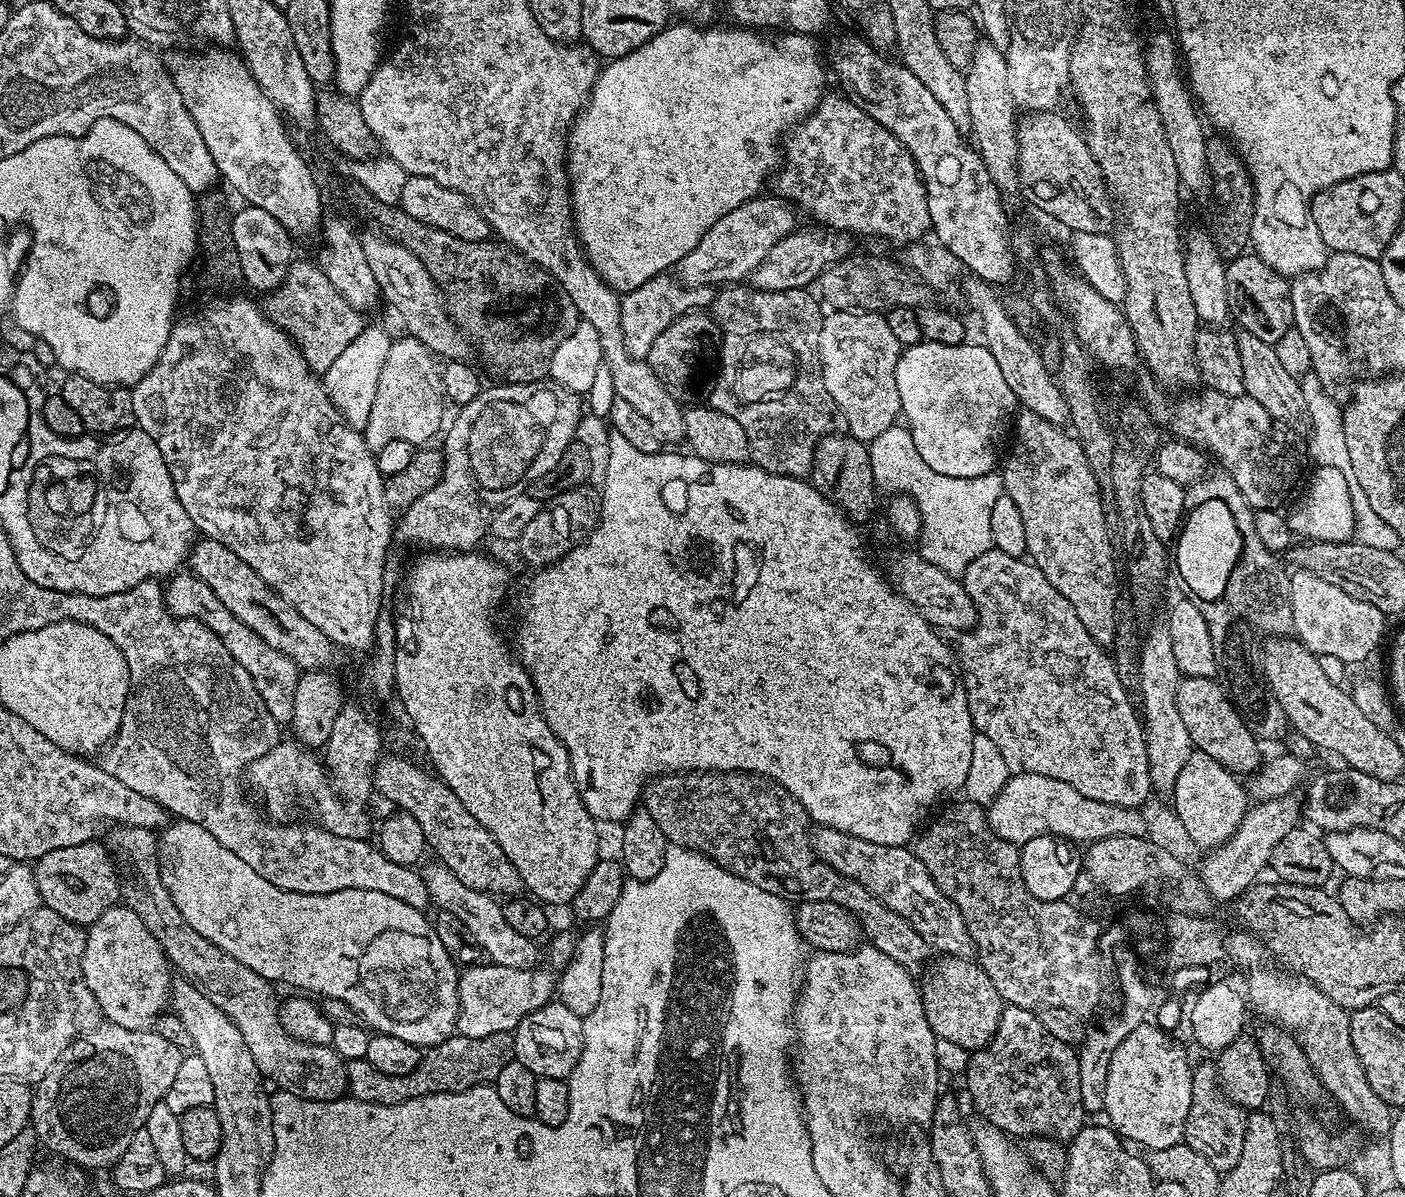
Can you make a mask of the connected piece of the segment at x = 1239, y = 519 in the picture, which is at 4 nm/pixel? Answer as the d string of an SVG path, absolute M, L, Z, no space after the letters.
M1223 470L1214 472L1205 475L1204 479L1196 484L1187 485L1184 504L1200 504L1200 500L1212 500L1212 496L1216 496L1220 504L1228 504L1228 508L1236 512L1236 524L1240 524L1241 554L1233 573L1230 574L1225 592L1215 600L1214 606L1205 611L1204 617L1210 630L1210 642L1214 642L1214 658L1220 662L1225 656L1232 667L1226 684L1236 711L1244 719L1248 729L1261 741L1267 742L1275 736L1283 737L1284 728L1287 729L1289 723L1282 706L1278 706L1278 702L1269 692L1267 683L1248 669L1248 664L1244 661L1244 651L1254 647L1263 636L1284 638L1292 632L1290 572L1280 565L1281 557L1277 553L1262 546L1258 533L1254 531L1254 509L1246 502L1246 498L1242 498L1235 482Z

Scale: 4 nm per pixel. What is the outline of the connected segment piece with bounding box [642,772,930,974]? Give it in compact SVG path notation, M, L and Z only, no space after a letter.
M686 772L657 776L644 786L642 807L650 814L650 818L654 818L654 822L658 822L669 845L689 848L692 852L702 854L730 874L785 902L834 902L856 918L866 940L868 938L867 943L882 950L886 958L894 958L898 966L911 974L919 973L925 967L930 949L922 934L918 934L918 930L914 930L914 926L910 926L902 914L894 914L886 902L874 898L866 886L838 874L838 870L818 858L810 839L810 828L808 832L810 821L807 810L780 784L764 776L755 776L753 772Z

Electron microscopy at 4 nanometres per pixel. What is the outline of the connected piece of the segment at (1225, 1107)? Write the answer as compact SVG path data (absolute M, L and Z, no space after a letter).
M1215 1063L1196 1064L1192 1068L1192 1082L1183 1143L1188 1144L1190 1150L1198 1150L1198 1154L1207 1158L1210 1166L1217 1168L1221 1174L1229 1172L1238 1166L1238 1158L1242 1158L1242 1138L1246 1138L1248 1112L1239 1108L1222 1090Z

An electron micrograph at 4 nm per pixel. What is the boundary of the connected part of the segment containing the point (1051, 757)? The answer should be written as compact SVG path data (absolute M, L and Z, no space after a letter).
M993 546L986 554L974 558L974 562L970 562L970 566L966 566L962 574L962 583L966 594L970 594L970 602L974 604L976 624L957 639L960 641L954 644L954 655L959 671L962 673L962 683L970 706L973 729L976 732L984 732L986 738L990 738L990 742L994 742L994 746L1002 750L1002 758L1006 758L1009 773L1029 772L1042 774L1046 778L1058 778L1066 782L1066 786L1074 786L1078 794L1086 794L1086 798L1094 798L1094 802L1106 802L1114 806L1134 809L1139 809L1148 803L1153 790L1150 782L1148 751L1144 741L1144 726L1138 715L1137 705L1118 678L1115 659L1109 653L1108 656L1104 653L1107 652L1105 645L1098 643L1090 634L1086 634L1086 626L1082 626L1078 614L1074 614L1074 606L1070 606L1070 602L1066 602L1066 598L1062 598L1062 594L1058 594L1054 586L1050 586L1050 582L1046 582L1046 574L1042 574L1042 570L1038 570L1035 564L1027 559L1019 560L1018 557L1011 556L1010 553L1003 552L999 546Z

